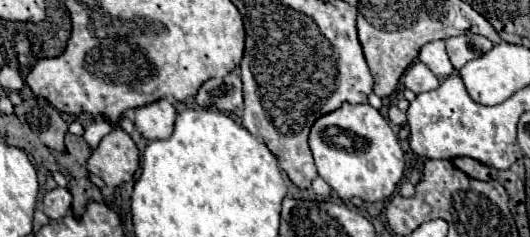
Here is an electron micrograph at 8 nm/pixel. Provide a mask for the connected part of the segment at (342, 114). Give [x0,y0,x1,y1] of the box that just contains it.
[309,104,405,202]

